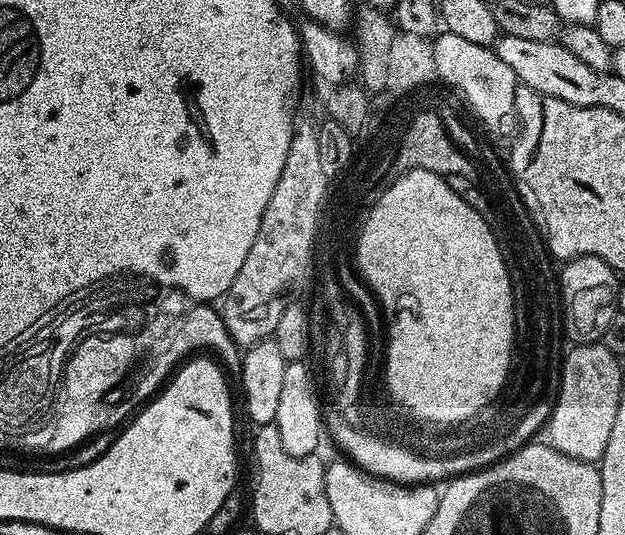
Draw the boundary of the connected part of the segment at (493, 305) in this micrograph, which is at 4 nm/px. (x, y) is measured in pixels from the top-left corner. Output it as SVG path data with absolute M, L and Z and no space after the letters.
M422 167L411 170L410 172L403 173L401 176L397 177L386 187L383 193L377 199L377 203L368 211L365 222L360 227L359 235L356 237L355 246L357 246L357 264L361 267L361 272L365 275L364 283L367 285L369 292L375 297L377 304L379 305L380 311L383 313L384 323L387 325L389 323L389 330L387 326L387 336L389 332L389 353L385 356L385 368L383 364L383 376L385 372L385 380L389 383L389 393L388 395L392 398L400 398L400 400L405 400L407 405L418 405L420 409L424 411L425 414L434 416L435 418L440 418L446 420L448 418L455 418L458 415L465 414L477 408L478 404L484 403L489 396L493 395L493 388L500 383L500 377L504 375L506 360L512 360L509 357L509 349L514 346L515 343L515 332L513 336L513 303L515 303L515 297L513 295L512 282L509 279L509 270L504 264L503 256L499 252L499 243L495 240L495 234L487 226L487 222L478 214L471 206L467 204L458 194L456 194L445 181L445 177L439 174L433 173L431 170L425 170Z

